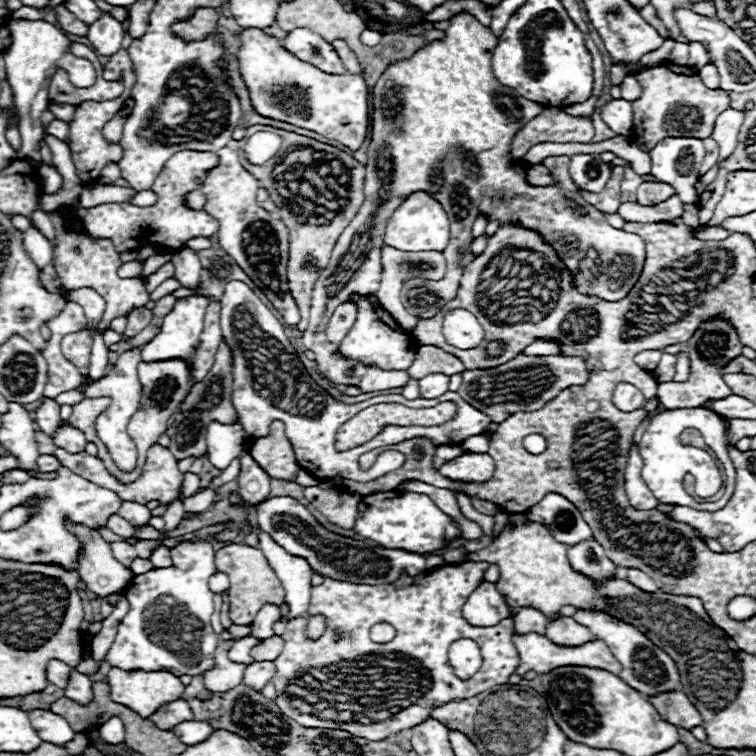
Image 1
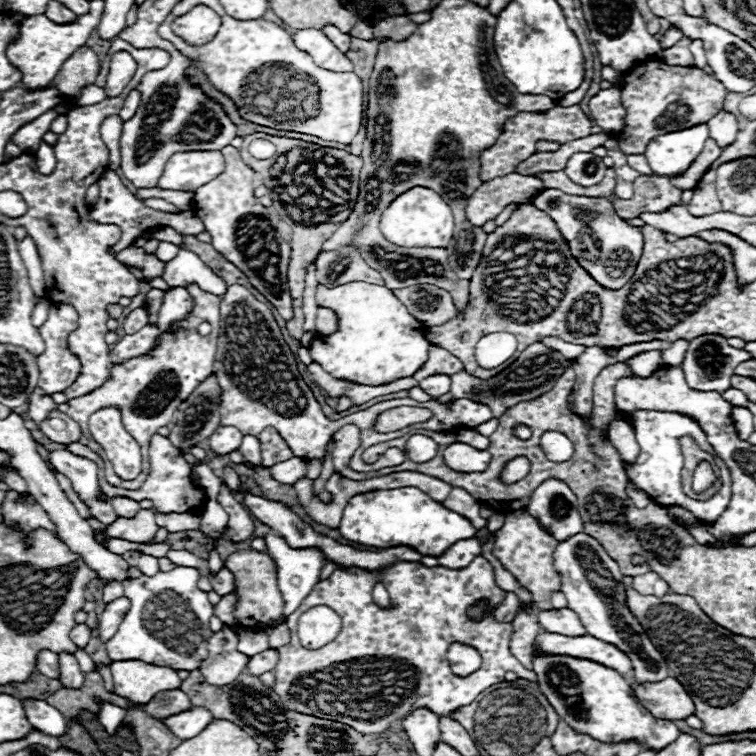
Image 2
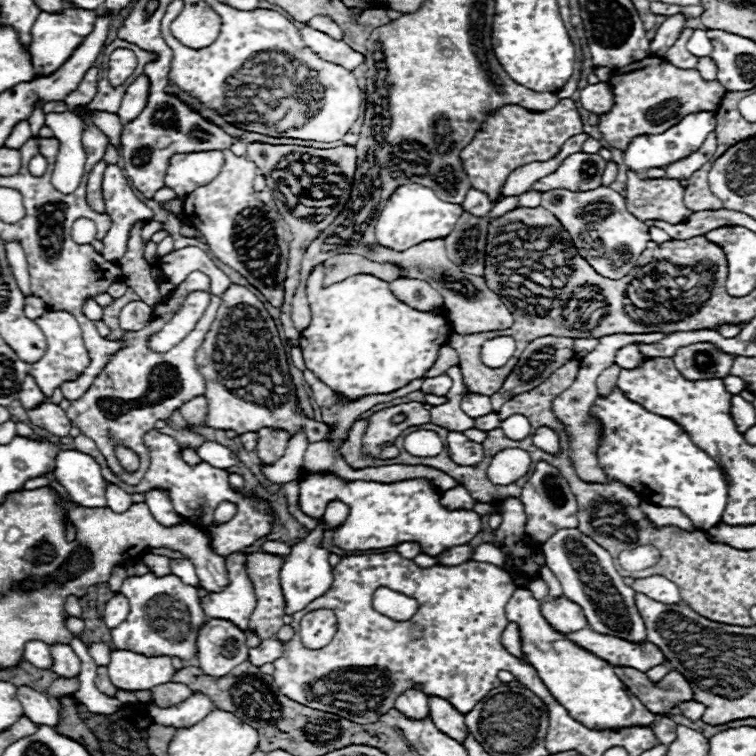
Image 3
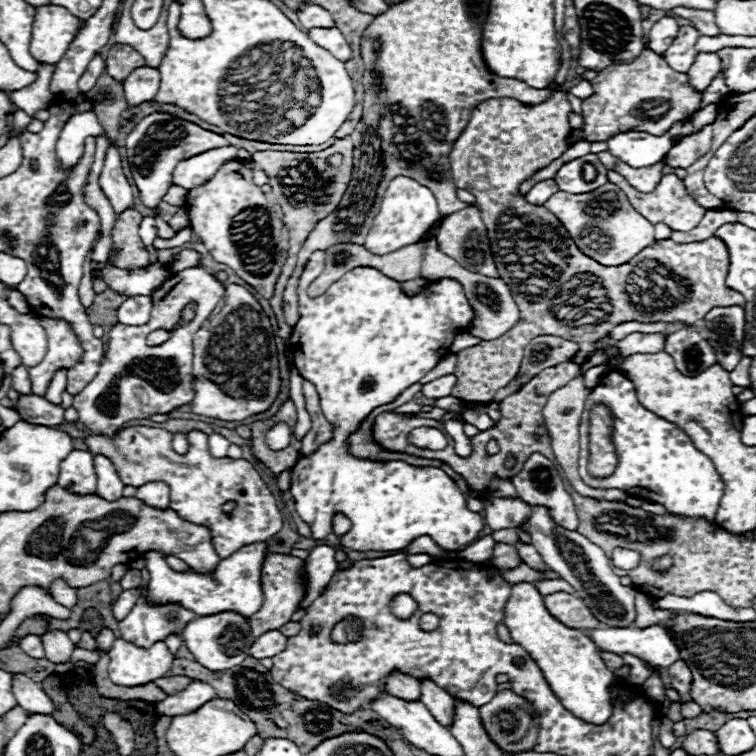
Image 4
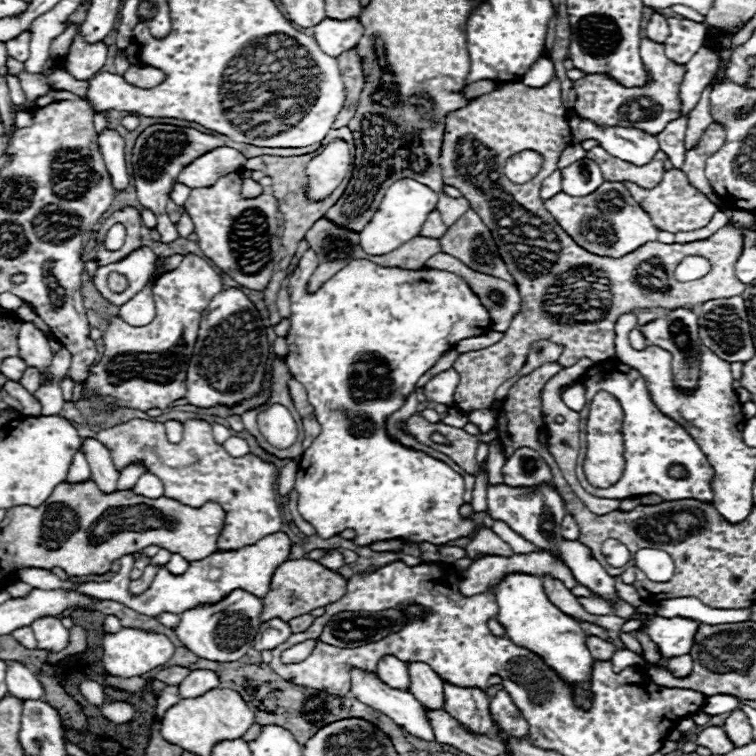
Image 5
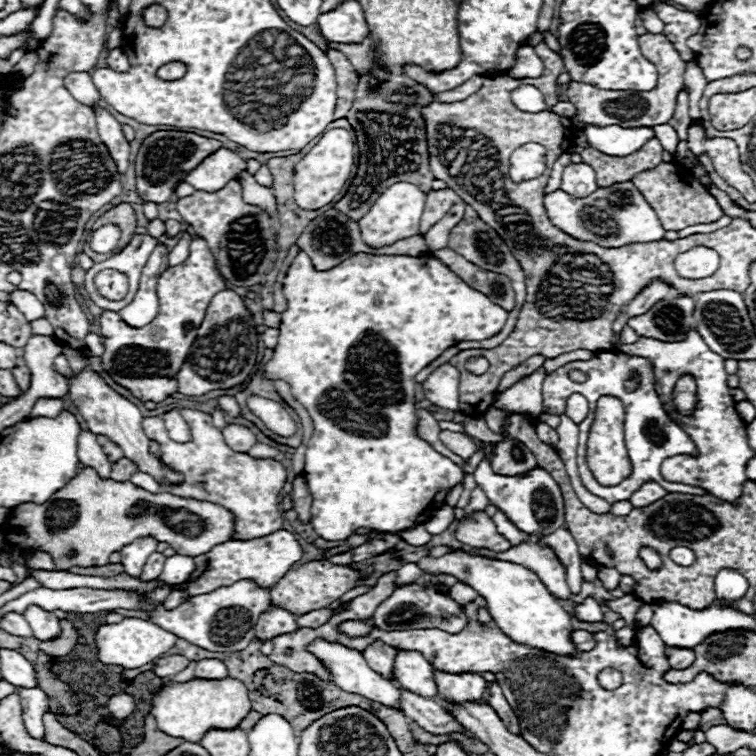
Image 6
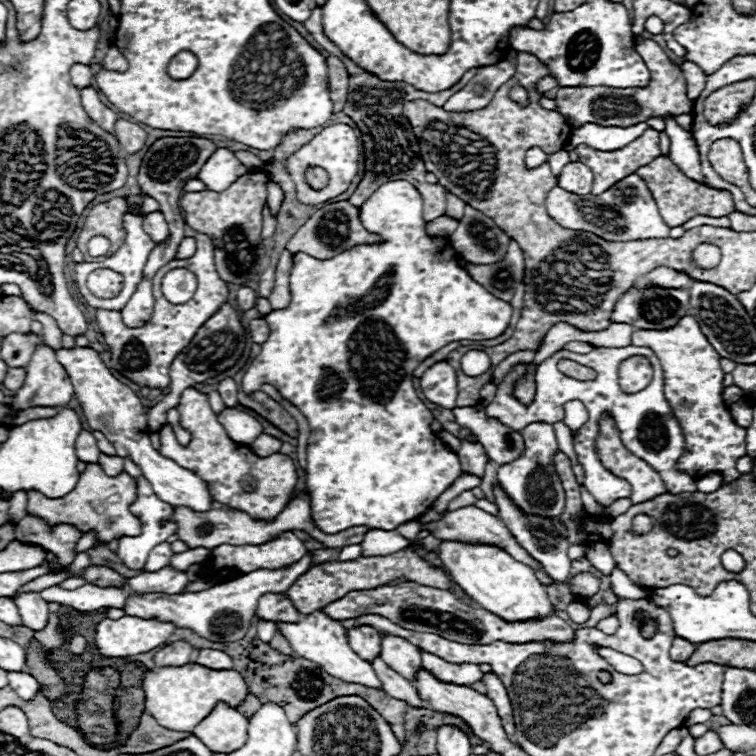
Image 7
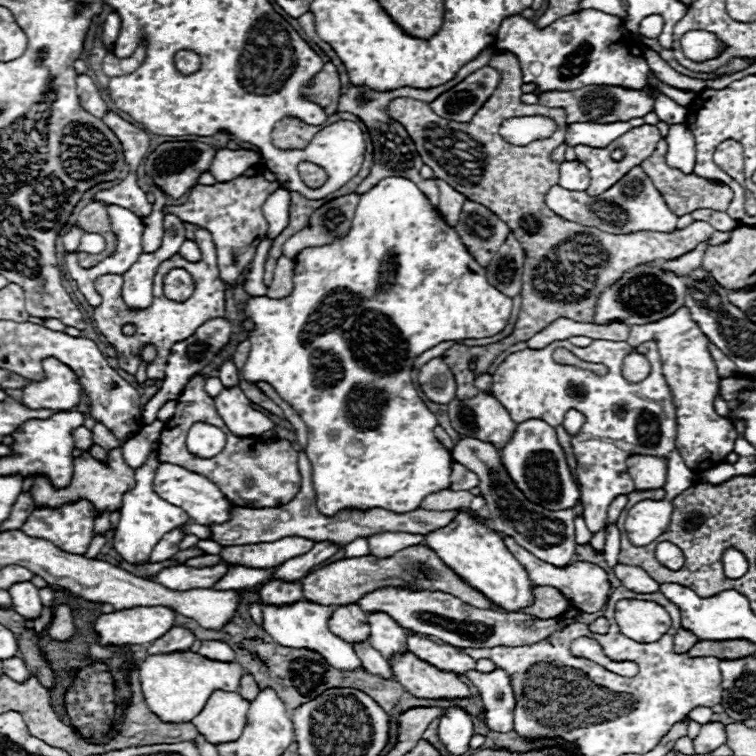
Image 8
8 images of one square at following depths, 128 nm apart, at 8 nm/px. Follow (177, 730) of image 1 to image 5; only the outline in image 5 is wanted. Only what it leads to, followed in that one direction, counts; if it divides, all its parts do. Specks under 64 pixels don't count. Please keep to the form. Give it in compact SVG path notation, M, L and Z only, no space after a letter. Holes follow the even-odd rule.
M192 670L186 680L182 682L182 694L180 696L202 696L202 692L208 692L210 688L218 688L220 680L216 672L212 670Z

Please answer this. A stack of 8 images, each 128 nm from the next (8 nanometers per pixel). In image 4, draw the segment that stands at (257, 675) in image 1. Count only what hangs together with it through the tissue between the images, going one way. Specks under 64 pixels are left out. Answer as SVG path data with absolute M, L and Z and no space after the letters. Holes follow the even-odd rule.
M268 630L262 636L258 636L254 640L254 644L250 646L248 654L262 660L262 658L272 658L274 654L282 652L282 648L286 646L286 636L280 630Z

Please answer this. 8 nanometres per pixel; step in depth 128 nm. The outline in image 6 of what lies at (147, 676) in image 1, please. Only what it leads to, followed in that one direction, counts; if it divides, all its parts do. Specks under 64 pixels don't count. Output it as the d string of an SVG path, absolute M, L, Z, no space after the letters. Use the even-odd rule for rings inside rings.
M124 618L118 624L102 624L96 630L98 658L104 664L116 664L122 668L140 668L152 662L158 656L164 656L176 644L176 636L148 620L142 618Z

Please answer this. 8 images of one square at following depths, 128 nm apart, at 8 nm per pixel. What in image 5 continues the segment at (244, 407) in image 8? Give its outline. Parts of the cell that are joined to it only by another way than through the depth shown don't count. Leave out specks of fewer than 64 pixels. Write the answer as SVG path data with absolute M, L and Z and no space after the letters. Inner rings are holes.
M230 436L226 442L224 442L224 448L226 452L230 452L232 456L246 456L250 452L250 446L244 438L238 438L238 436Z

